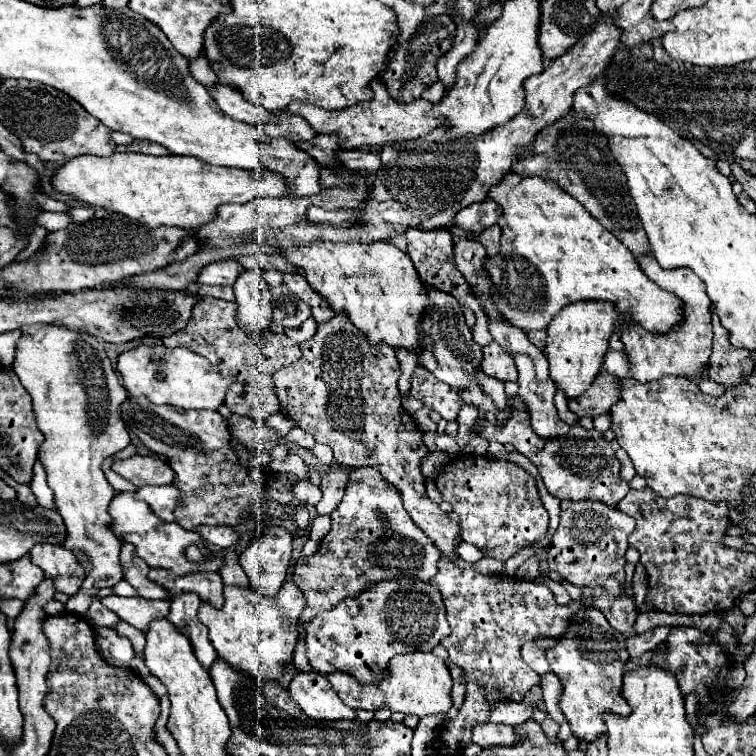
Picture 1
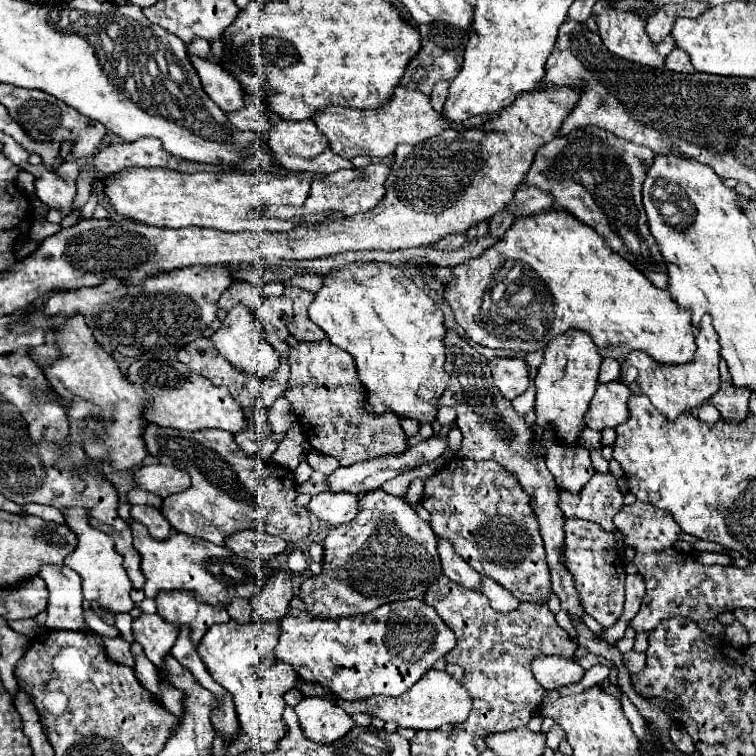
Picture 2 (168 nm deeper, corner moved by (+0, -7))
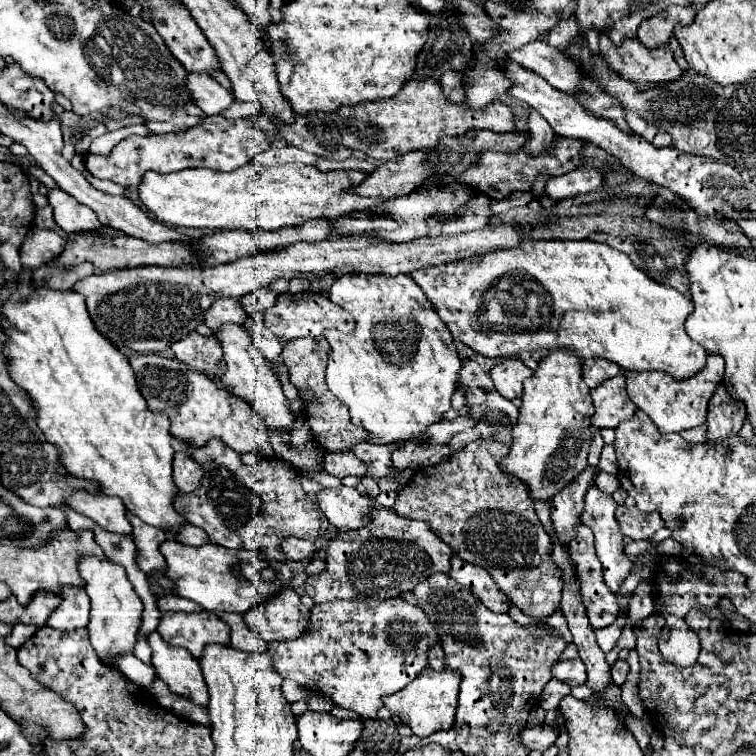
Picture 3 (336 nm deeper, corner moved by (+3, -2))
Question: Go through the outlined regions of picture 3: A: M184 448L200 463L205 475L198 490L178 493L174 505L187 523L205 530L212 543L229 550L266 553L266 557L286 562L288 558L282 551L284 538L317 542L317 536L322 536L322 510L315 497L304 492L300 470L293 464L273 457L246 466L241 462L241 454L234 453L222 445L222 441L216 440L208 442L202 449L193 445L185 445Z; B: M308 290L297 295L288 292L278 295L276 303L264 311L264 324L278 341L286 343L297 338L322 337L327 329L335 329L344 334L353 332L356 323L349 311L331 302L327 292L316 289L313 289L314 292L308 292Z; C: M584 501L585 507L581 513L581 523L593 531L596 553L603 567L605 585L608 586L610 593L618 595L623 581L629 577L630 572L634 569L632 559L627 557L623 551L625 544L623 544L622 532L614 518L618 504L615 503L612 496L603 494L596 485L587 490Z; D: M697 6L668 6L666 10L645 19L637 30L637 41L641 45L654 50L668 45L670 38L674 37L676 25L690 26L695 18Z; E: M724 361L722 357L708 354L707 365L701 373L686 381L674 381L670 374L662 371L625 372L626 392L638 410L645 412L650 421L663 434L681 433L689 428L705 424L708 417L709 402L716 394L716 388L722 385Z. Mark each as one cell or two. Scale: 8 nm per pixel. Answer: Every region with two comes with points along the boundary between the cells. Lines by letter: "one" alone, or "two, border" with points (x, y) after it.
A: one
B: one
C: one
D: one
E: one

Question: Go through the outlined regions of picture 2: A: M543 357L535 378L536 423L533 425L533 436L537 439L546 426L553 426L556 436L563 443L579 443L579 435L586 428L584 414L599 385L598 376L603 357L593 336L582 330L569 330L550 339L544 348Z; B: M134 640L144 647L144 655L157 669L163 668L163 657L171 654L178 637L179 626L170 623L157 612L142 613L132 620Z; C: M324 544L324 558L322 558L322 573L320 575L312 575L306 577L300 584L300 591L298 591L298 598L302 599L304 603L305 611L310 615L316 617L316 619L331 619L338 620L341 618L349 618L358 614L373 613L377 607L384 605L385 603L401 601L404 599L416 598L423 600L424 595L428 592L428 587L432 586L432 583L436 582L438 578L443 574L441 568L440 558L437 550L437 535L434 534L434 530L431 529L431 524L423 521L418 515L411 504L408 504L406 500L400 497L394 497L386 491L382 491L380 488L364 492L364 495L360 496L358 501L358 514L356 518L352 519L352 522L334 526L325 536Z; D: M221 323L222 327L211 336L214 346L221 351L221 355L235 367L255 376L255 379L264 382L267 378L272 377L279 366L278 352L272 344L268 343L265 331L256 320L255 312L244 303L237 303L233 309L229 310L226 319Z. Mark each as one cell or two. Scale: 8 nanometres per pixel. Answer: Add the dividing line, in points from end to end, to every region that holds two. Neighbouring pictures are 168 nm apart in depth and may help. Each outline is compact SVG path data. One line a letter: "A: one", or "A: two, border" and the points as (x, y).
A: one
B: one
C: one
D: one

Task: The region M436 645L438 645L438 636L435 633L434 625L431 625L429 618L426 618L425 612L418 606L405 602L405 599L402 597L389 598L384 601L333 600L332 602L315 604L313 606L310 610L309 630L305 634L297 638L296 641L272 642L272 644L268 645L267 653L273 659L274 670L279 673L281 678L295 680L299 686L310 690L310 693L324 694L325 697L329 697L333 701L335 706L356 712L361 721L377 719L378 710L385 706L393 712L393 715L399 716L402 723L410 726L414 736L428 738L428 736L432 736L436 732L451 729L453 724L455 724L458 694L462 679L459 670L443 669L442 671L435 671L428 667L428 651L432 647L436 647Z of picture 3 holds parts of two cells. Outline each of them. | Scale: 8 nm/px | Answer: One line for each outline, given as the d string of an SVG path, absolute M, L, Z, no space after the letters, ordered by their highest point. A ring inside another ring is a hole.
M402 597L384 601L333 600L313 606L305 634L296 641L272 642L267 653L281 678L295 680L310 693L324 694L335 706L352 710L361 721L368 721L377 719L378 710L384 706L384 696L404 690L428 667L428 651L436 645L438 636L425 612Z
M426 667L404 690L384 696L384 706L391 710L393 715L399 716L402 723L410 726L414 736L428 738L436 732L451 729L455 724L461 679L459 670L435 671Z

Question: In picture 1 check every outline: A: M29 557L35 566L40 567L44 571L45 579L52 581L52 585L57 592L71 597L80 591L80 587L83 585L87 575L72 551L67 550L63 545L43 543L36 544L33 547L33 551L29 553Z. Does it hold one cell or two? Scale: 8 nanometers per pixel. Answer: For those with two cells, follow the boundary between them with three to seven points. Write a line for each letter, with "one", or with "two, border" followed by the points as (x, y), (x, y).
A: one

